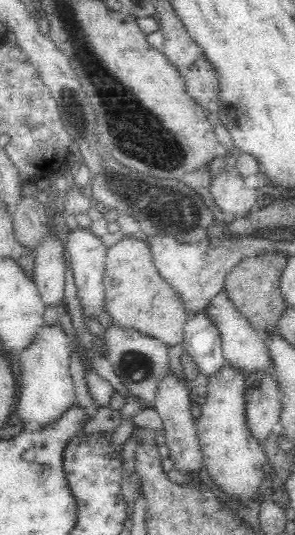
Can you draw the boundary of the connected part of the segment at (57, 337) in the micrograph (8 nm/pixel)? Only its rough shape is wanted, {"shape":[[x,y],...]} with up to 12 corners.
{"shape":[[46,324],[19,353],[27,428],[78,405],[71,342]]}

